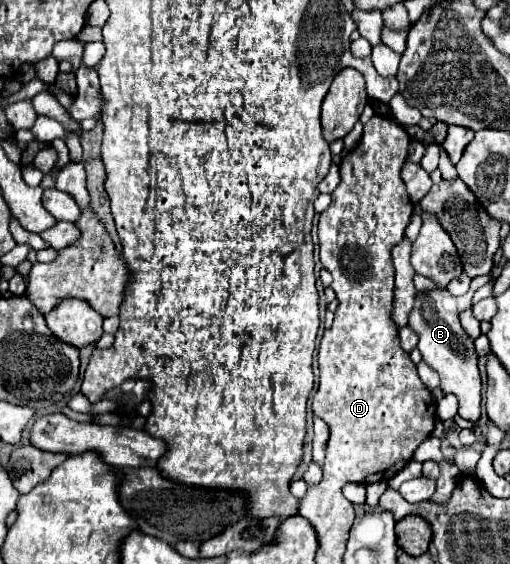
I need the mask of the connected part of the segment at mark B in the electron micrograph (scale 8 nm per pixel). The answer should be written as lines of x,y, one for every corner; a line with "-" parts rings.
493,274
475,277
471,280
469,293
463,297
453,297
447,289
437,289
429,293
419,293
415,307
409,315
409,327
413,327
419,333
419,351
423,359
439,373
441,385
439,389
449,395
453,393
459,399
459,415
473,423
475,433
479,435
481,429
477,429
477,421
481,417
481,377
479,377
479,357
475,351
473,339
465,333
465,329
459,323
459,313
465,309
471,309
472,298
480,287
494,279

